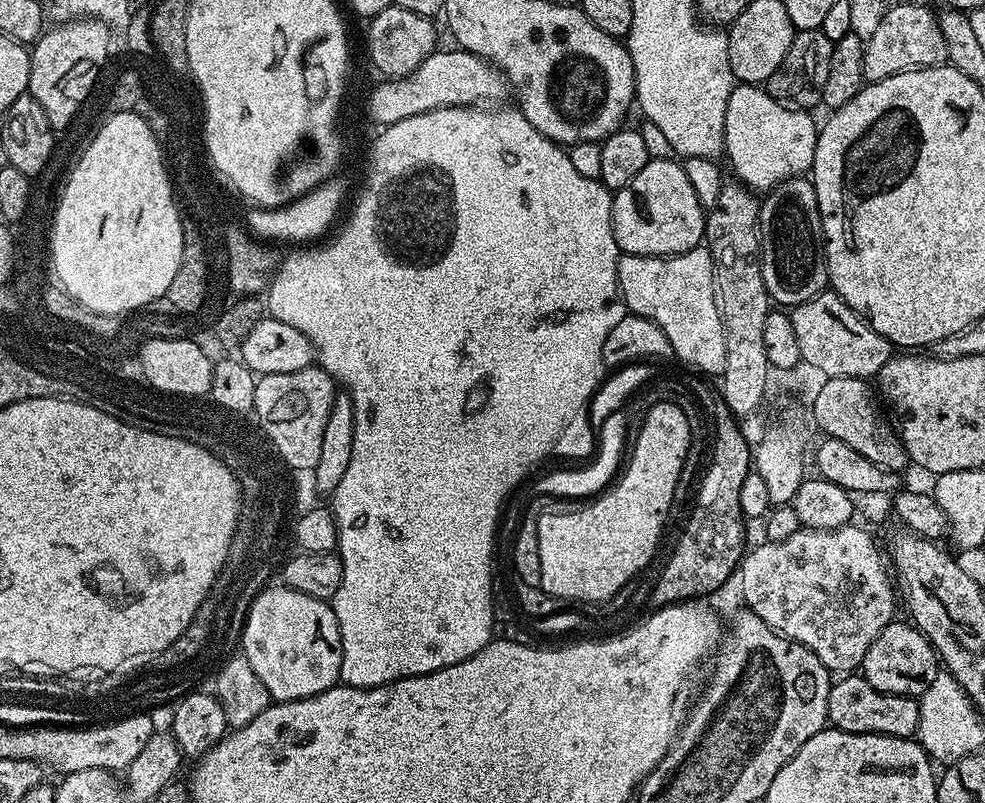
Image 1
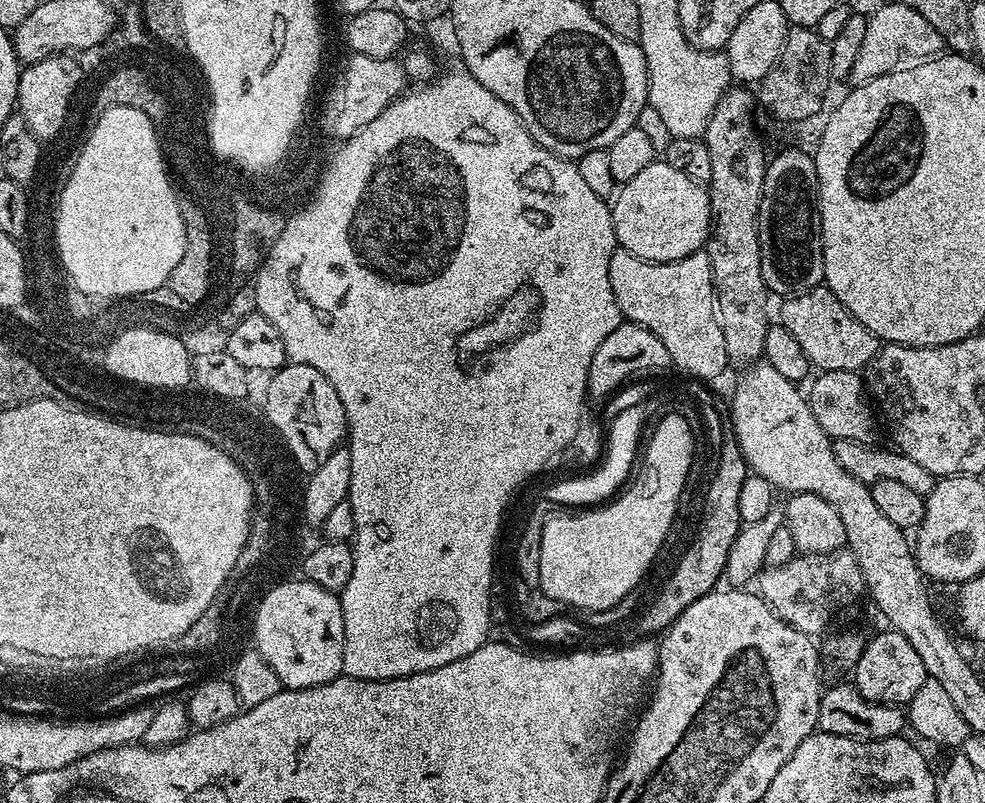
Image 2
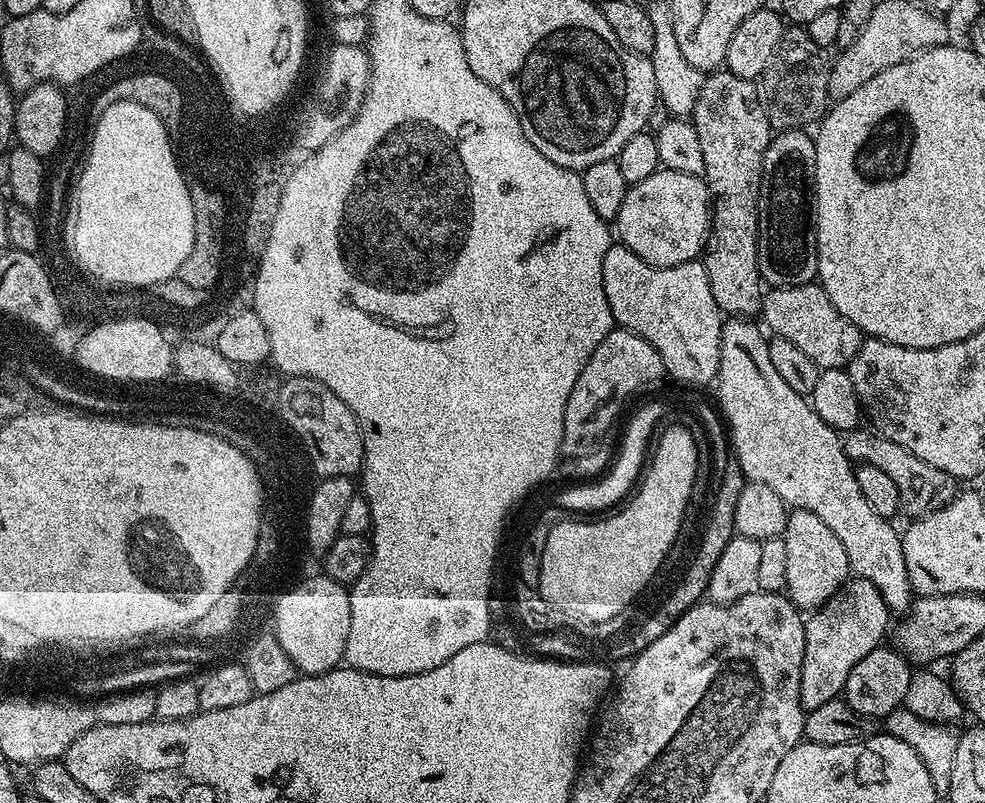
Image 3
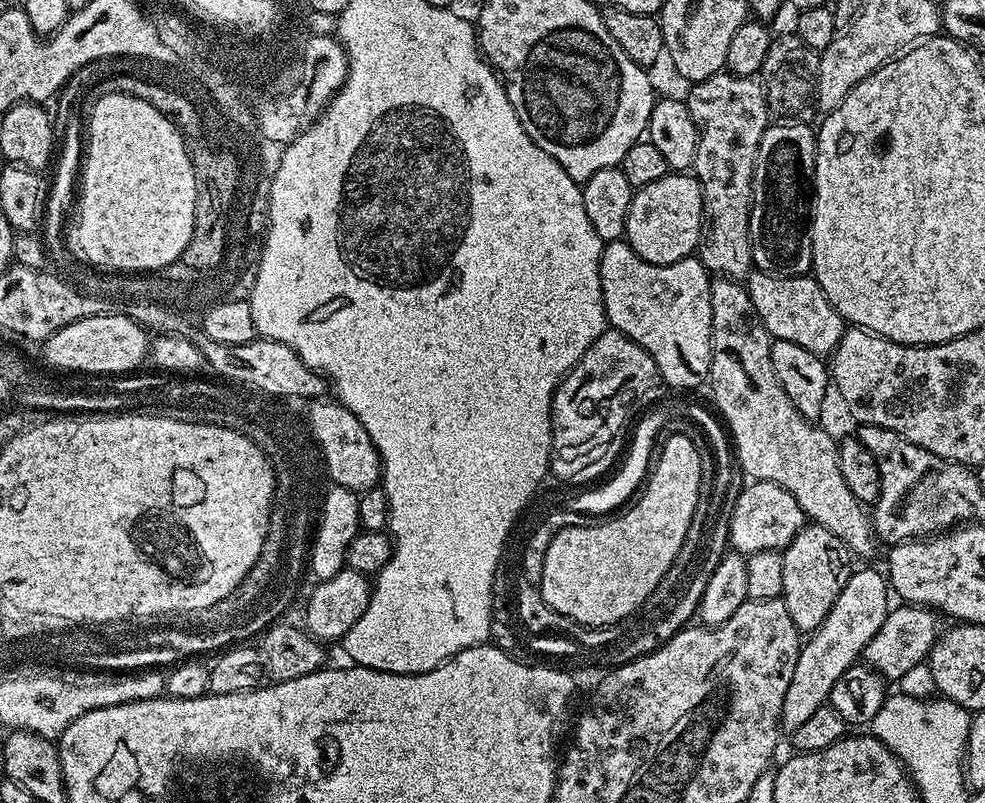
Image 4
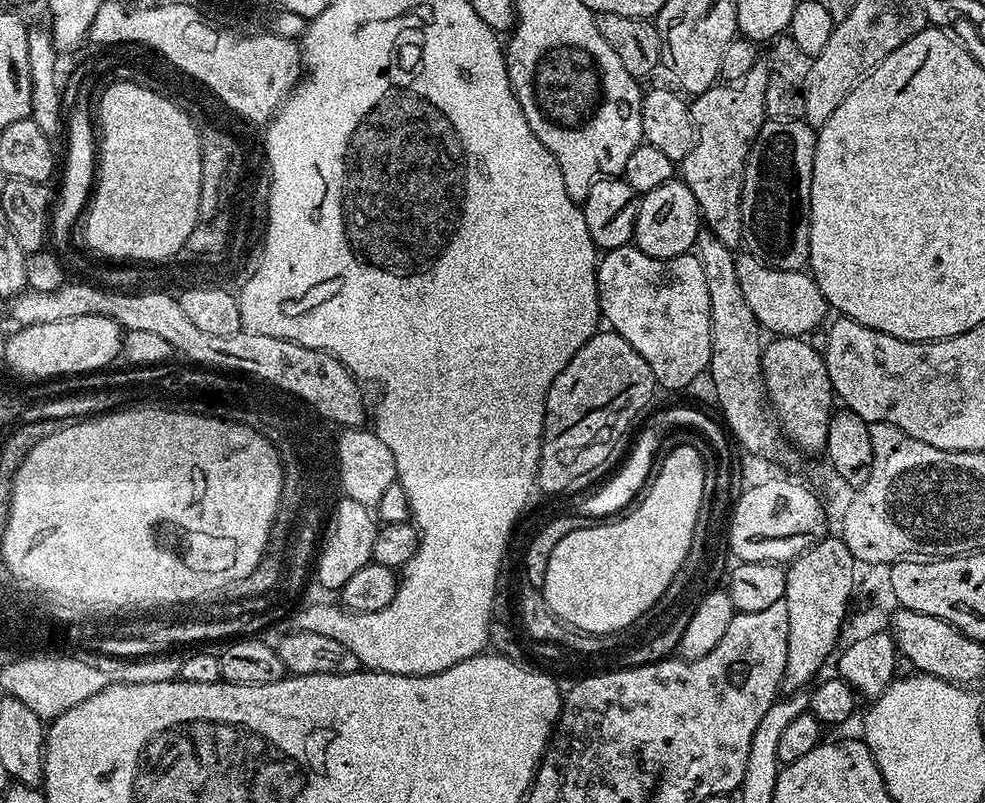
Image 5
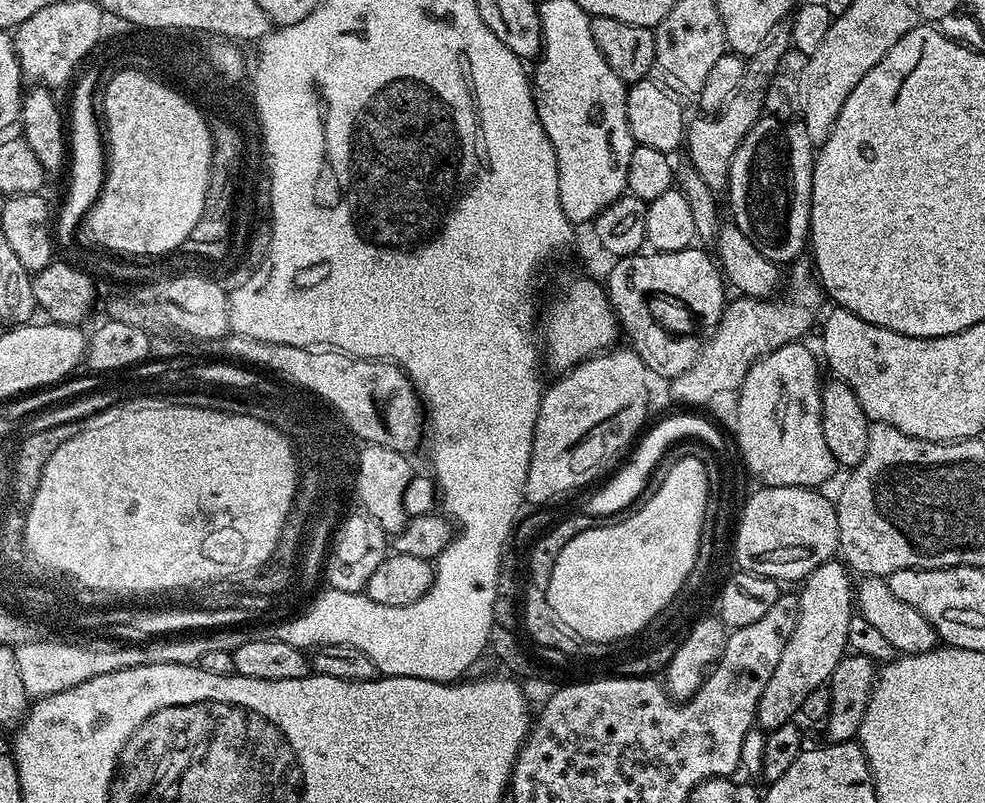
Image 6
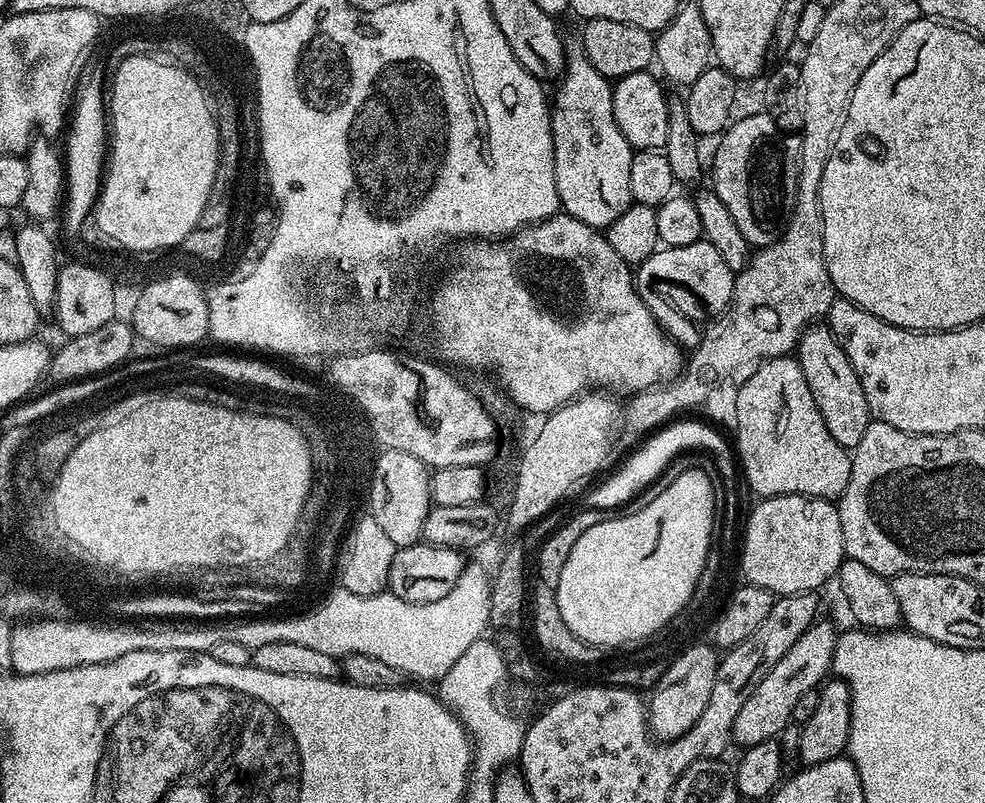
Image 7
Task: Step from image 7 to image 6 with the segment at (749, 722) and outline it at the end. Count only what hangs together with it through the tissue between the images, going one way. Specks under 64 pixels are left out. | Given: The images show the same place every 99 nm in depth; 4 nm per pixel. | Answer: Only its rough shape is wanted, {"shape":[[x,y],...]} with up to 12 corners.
{"shape":[[833,558],[799,585],[756,724],[789,723],[846,654],[854,580]]}

